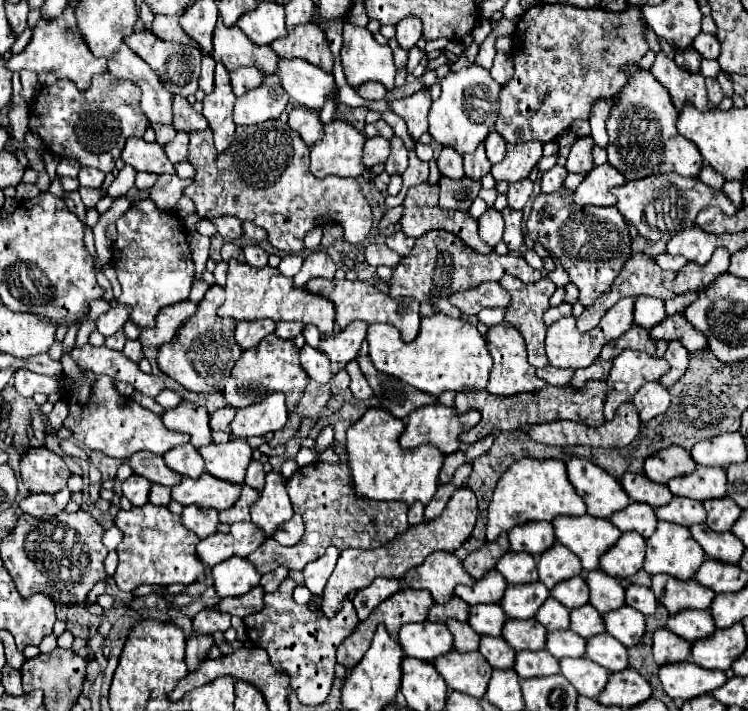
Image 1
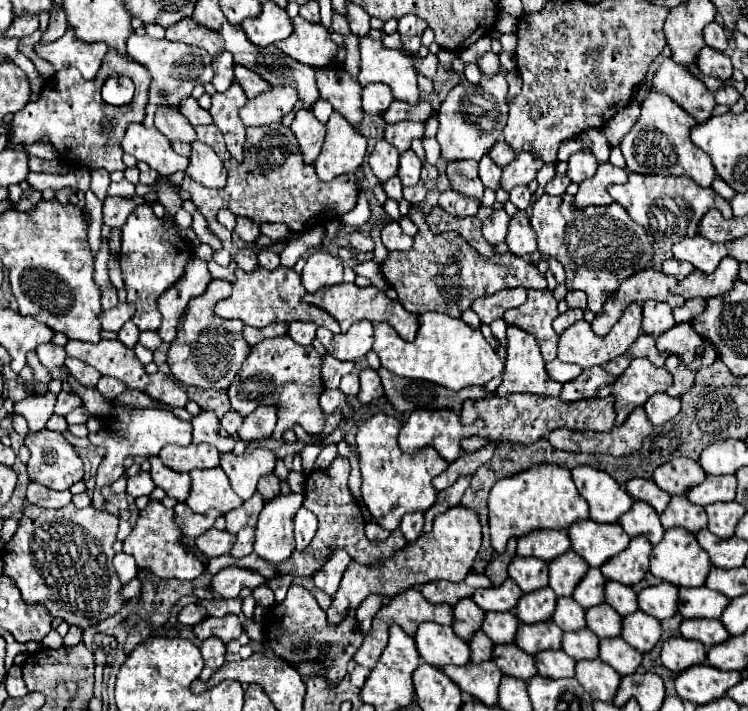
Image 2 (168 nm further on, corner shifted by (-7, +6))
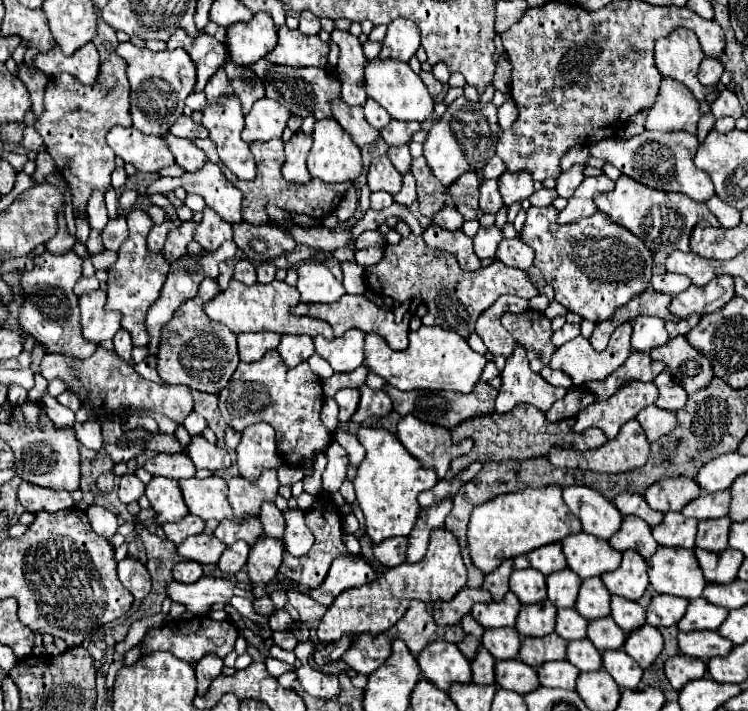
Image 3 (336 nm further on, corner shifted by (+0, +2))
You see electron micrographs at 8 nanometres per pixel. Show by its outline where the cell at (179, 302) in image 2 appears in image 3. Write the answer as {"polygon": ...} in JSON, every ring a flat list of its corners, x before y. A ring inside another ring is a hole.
{"polygon":[[226,241,226,243,220,245,216,251,202,251,202,253,196,253,196,255,192,255,192,253,182,255,182,257,202,257,202,259,198,259,198,261,192,261,192,259,178,259,176,263,170,265,170,273,168,273,168,279,166,279,166,283,164,283,164,289,162,289,160,299,158,299,156,305,152,305,152,307,148,309,148,313,146,313,146,325,148,325,148,335,150,335,148,355,154,355,154,353,158,351,160,331,162,331,164,323,166,323,168,319,172,319,174,311,176,311,186,299,192,299,192,297,198,293,198,285,200,285,202,279,206,277,206,271,204,271,204,269,208,269,208,267,214,267,214,269,216,269,216,265,218,265,216,261,228,261,228,259,234,257,234,253,236,253,234,241]]}

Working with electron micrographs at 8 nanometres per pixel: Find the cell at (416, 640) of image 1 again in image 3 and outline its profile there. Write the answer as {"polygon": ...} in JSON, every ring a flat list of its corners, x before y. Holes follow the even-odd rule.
{"polygon":[[436,641,424,647,418,655,418,665,426,681,448,691,454,683,470,683,470,661,460,649,448,641]]}

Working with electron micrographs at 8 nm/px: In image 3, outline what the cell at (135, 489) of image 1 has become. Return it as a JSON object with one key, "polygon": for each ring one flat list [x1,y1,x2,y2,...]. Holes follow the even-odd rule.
{"polygon":[[124,475,118,479,118,491,120,491,120,501,122,503,132,503,138,501,144,495,144,483,136,475]]}

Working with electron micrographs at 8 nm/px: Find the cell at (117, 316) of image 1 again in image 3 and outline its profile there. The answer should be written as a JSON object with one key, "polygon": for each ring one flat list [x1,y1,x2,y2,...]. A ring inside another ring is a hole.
{"polygon":[[96,289,80,297,80,313,82,313,82,335,86,341,100,345,106,339,112,339,120,329,120,313,104,311,106,293]]}

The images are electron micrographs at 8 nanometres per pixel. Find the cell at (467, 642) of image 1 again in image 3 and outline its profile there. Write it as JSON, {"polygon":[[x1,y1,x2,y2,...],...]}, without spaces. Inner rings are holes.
{"polygon":[[480,647,476,659,472,661,472,681,476,685,494,685,494,657]]}

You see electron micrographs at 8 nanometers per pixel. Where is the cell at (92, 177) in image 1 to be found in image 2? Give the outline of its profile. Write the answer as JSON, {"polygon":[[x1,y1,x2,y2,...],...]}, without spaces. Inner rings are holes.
{"polygon":[[93,169,91,171,91,191,103,201,107,197,107,187,109,187,111,179,109,173,105,169]]}

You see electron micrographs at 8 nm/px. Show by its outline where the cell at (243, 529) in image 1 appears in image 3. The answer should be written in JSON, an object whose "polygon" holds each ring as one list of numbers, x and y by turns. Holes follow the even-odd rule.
{"polygon":[[238,541,232,547,228,547,218,561,220,571,226,573,226,575,236,575,246,565,248,551,250,551,250,547,244,541]]}

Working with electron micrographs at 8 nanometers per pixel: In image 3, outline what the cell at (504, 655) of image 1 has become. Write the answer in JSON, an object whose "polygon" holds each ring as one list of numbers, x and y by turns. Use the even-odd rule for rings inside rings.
{"polygon":[[518,659,496,661,496,685,508,691,516,691,520,695,526,695,540,687,536,669,524,665]]}

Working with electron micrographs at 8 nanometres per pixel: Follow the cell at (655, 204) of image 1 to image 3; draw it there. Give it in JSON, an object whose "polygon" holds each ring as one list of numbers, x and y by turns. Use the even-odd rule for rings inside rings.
{"polygon":[[624,175,616,181,614,191,596,193,594,203,600,213,608,215,614,223,618,223,620,227,626,227,630,233,640,237,652,253,656,253,656,251,672,253,676,249,690,251,690,247,688,247,690,233,692,233,694,225,702,219,708,221,712,227,718,227,716,217,708,211,708,207,704,203,688,201,688,197,684,197,680,193,664,193,664,191,648,189,648,187,640,185,638,181,632,181,630,177,624,177]]}

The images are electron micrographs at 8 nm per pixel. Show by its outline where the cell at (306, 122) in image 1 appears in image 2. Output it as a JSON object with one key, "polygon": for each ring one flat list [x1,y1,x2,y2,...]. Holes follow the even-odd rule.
{"polygon":[[299,109,299,111,295,111,291,131,295,133,295,137,301,145,305,163,315,163,315,157,321,153,325,125,313,115,311,109]]}

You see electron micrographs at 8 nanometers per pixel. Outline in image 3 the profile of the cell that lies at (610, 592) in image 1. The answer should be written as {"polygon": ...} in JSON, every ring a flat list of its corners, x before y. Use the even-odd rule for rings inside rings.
{"polygon":[[612,597,612,619,618,623,618,627,624,629,626,635,630,635,634,629,640,629,646,623,646,611,634,601]]}

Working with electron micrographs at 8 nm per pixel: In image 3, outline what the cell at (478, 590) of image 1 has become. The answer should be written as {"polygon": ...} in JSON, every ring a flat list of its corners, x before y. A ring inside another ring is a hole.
{"polygon":[[506,593,506,597,500,603,478,603,472,607,472,617,484,627,484,629,498,629,498,627,514,627,518,611,520,611,520,601,514,593]]}

